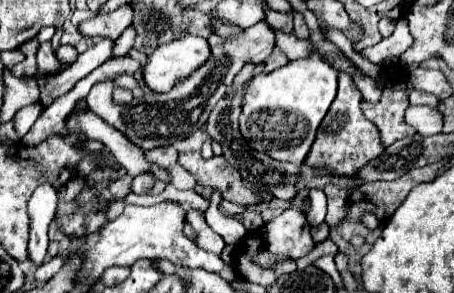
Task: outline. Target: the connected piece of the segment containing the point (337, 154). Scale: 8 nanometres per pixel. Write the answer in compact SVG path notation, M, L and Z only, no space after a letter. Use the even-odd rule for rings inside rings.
M340 72L338 76L338 94L332 102L326 118L322 120L316 140L312 144L312 150L308 154L308 166L328 166L332 175L353 175L363 165L378 157L385 148L380 144L378 128L364 118L360 106L362 106L362 94L356 88L350 74Z

